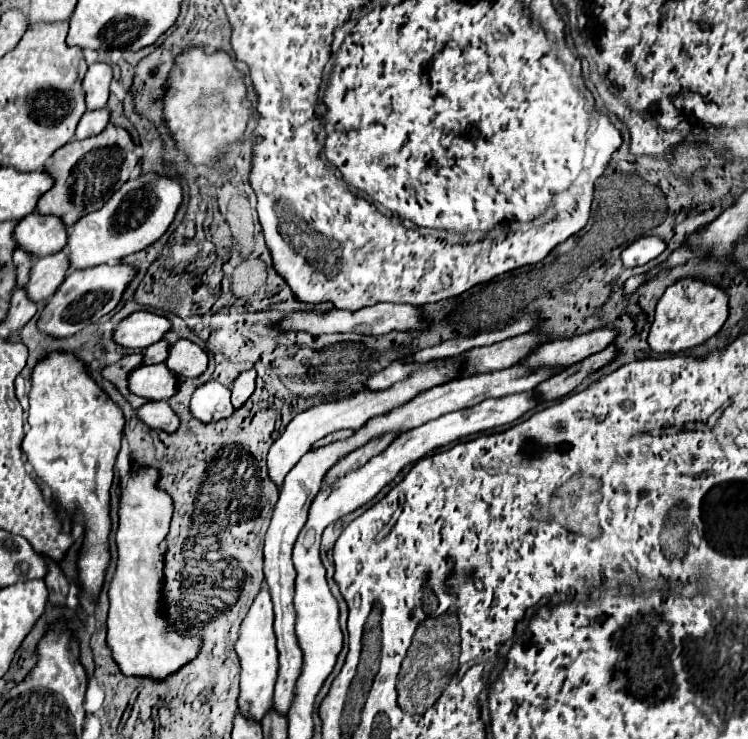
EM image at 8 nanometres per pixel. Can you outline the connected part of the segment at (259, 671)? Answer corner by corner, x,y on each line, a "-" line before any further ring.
263,585
257,593
247,617
239,627
239,637
235,641
235,653
241,661
241,695
239,695
239,709
257,721
263,719
267,709
271,707
271,691
277,679
277,645
273,633
273,603
269,589

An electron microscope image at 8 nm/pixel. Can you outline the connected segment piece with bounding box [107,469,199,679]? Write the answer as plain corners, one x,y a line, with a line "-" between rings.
141,469
141,471
135,471
131,473
129,477
129,483
127,487
121,491
121,503
119,503
119,529
117,529
117,535
115,535
115,541
117,541
117,551
119,551
119,561
117,561
117,573
109,585
109,601
111,601
111,607
109,607
109,619
107,619
107,627
109,627
109,633
107,633
107,643
109,647
113,649
113,659
119,663
121,671
125,675
147,675
147,677
153,677
153,679
165,679
167,675
175,673
183,663
191,661
195,655
197,655
197,649
199,649
199,639
189,639
189,637
181,637
177,635
171,627
169,627
169,621
165,619
163,611
161,611
161,599
159,599
159,587
161,587
161,551
159,551
159,545
163,543
167,531
169,531
169,521
171,521
171,515
173,515
173,501
171,497
165,493
165,491
159,491
155,489
155,483
157,483
157,471
153,469

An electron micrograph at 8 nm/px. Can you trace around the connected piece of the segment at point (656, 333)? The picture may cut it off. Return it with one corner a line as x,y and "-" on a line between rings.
681,279
667,287
655,309
655,321
651,325
647,343
655,353
679,353
703,345
713,337
727,319
727,293
711,283

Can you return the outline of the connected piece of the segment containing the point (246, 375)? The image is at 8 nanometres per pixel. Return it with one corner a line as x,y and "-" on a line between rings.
249,369
249,371
243,371
235,381
233,381
233,389
231,389
231,401
233,401
233,407
241,407
253,393
255,389
255,369

